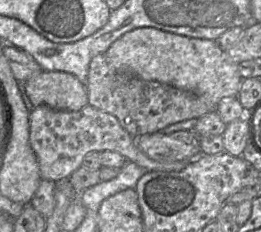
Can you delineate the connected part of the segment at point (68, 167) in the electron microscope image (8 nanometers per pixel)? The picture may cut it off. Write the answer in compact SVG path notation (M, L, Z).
M90 105L75 112L54 110L47 106L34 107L29 115L29 141L39 164L41 179L55 183L66 181L81 167L84 157L90 152L117 152L147 172L180 171L189 163L189 161L152 160L138 149L133 137L121 127L113 115Z

